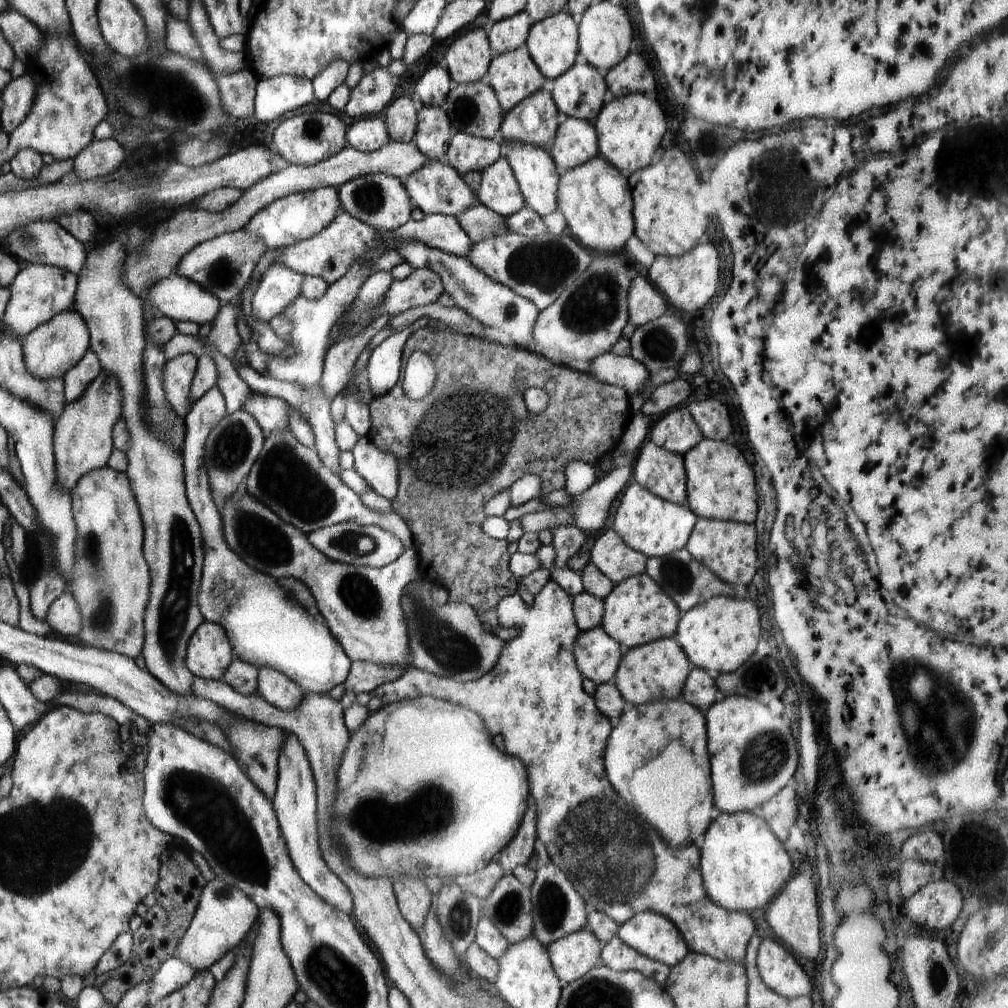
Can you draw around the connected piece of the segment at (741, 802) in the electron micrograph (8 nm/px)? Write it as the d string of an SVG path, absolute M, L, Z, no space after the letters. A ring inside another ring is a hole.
M742 696L716 701L705 712L714 806L722 813L755 812L776 796L798 768L796 740L768 707Z

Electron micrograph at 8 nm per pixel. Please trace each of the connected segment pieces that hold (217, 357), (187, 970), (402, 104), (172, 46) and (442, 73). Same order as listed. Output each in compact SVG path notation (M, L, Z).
M208 350L206 354L210 354L216 363L218 370L217 387L220 389L220 392L222 392L222 396L224 396L227 414L232 414L242 409L246 398L248 398L250 394L254 394L254 392L252 392L246 382L238 376L230 358L226 358L224 354L218 351L210 352L210 350Z
M174 956L165 960L159 967L154 976L152 976L152 990L153 998L151 1002L161 999L166 995L180 990L182 986L186 986L200 970L194 970L190 964L186 964L182 958Z
M400 96L386 107L383 121L390 140L410 142L416 134L418 112L410 96Z
M166 16L166 46L172 52L176 51L176 54L182 54L182 56L188 56L190 60L196 60L196 62L202 62L206 66L206 60L202 56L200 44L196 40L193 34L192 28L190 28L189 22L184 20L176 20L174 16Z
M438 64L424 72L418 80L414 92L420 96L424 106L441 107L454 84L446 67L443 64Z

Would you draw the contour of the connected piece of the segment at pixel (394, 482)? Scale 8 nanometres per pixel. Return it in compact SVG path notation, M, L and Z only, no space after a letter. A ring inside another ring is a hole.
M358 437L356 446L351 450L353 469L364 478L375 494L394 500L398 492L399 478L396 456L382 452L371 439Z

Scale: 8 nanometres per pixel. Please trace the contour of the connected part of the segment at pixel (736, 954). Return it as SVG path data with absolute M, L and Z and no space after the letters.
M552 579L548 581L548 584L542 588L536 596L534 596L534 602L532 606L528 606L522 601L522 597L516 592L513 595L503 598L496 606L496 612L498 614L499 626L505 626L506 628L513 628L520 630L518 636L511 640L503 642L500 658L498 662L486 673L484 676L474 681L458 682L452 680L452 678L444 678L444 676L438 676L438 674L432 674L424 670L420 670L414 666L408 666L402 673L400 678L394 680L394 682L386 682L382 686L378 686L374 692L369 692L370 696L374 696L380 699L382 705L392 704L392 702L400 702L401 700L414 699L417 696L434 696L434 698L440 698L440 700L448 700L448 702L454 702L454 704L460 704L460 706L468 707L472 712L476 712L484 726L488 728L490 734L498 734L498 736L504 736L504 742L506 742L506 750L508 754L516 756L518 760L521 760L526 767L528 772L528 782L530 782L530 799L534 800L536 810L538 810L538 818L536 818L536 832L538 832L538 838L544 842L546 850L548 851L551 860L554 864L560 867L560 870L566 874L566 878L572 882L576 892L582 896L584 904L586 904L587 910L590 908L602 912L604 916L609 916L618 925L625 923L627 920L632 918L634 914L641 913L643 911L652 911L665 916L675 924L677 929L681 932L683 939L687 942L690 950L696 951L701 954L709 955L717 960L731 960L732 962L744 962L746 956L746 948L750 942L750 937L754 936L754 922L748 918L748 913L740 911L729 911L708 898L706 891L703 887L702 877L700 874L700 852L696 850L695 846L690 844L681 845L680 847L670 846L663 837L660 838L660 834L655 830L652 830L650 826L640 817L634 810L628 808L628 804L616 794L616 790L612 788L608 777L606 776L606 769L604 766L604 753L608 742L608 737L612 732L613 726L610 724L610 720L606 718L596 706L596 702L592 696L590 696L582 687L583 676L578 670L576 659L574 656L574 644L577 636L579 635L579 628L576 626L576 620L573 611L573 597L567 592L562 590L559 584L556 584Z

